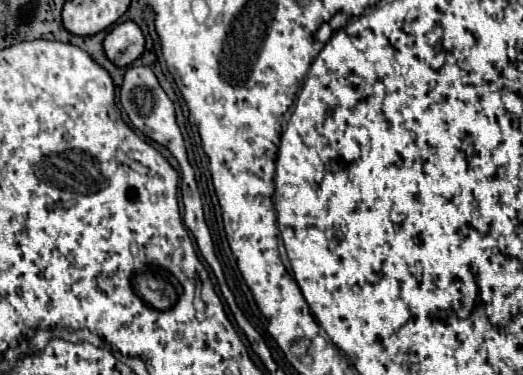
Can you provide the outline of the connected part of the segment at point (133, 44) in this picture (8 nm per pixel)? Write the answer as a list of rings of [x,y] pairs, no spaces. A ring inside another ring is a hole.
[[[132,21],[116,25],[104,39],[104,53],[116,67],[130,65],[144,51],[144,35]]]

